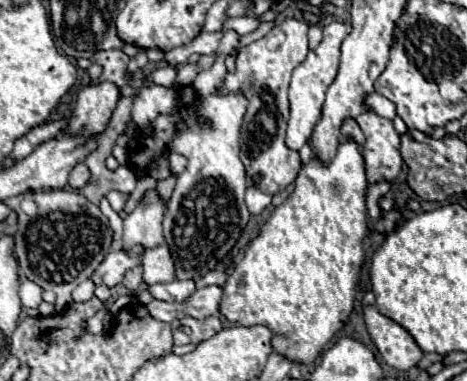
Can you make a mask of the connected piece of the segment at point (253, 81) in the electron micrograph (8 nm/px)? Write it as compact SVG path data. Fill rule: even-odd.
M288 17L280 21L270 33L262 39L242 47L236 57L236 73L226 75L220 95L242 91L250 105L244 115L242 131L240 131L240 159L246 165L246 175L260 173L262 181L256 185L264 193L284 191L288 183L294 181L298 169L302 167L298 151L292 151L284 143L284 131L288 121L288 85L292 71L306 59L308 53L308 23L296 17Z

